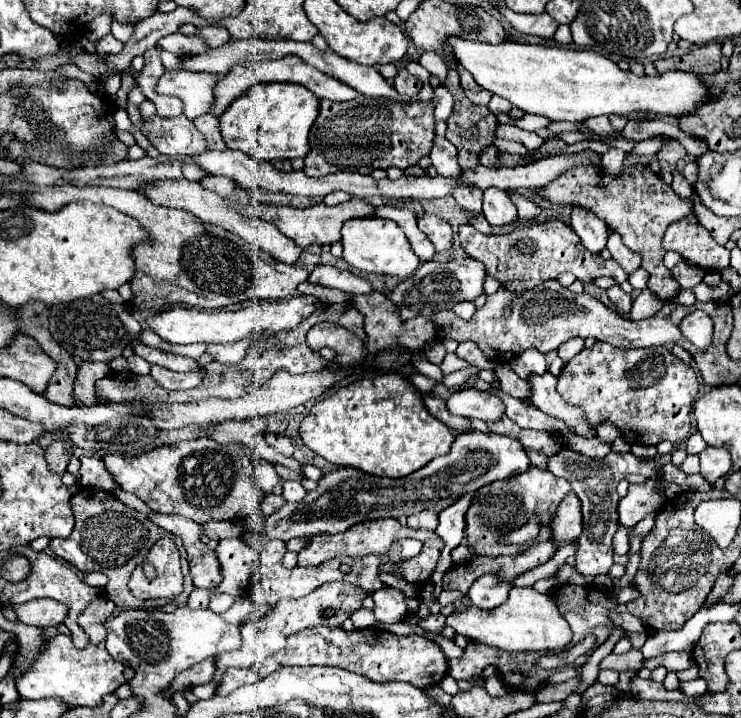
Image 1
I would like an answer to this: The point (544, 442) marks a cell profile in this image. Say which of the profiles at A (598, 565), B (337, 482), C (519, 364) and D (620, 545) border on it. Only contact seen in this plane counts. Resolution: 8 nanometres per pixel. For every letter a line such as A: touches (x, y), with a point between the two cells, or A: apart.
A: touches (553, 455)
B: touches (523, 448)
C: apart
D: apart

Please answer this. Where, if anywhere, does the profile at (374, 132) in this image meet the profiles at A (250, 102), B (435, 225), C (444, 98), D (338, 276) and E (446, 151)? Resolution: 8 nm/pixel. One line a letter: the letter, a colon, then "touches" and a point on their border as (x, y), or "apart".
A: touches (311, 127)
B: apart
C: touches (433, 112)
D: apart
E: touches (432, 144)

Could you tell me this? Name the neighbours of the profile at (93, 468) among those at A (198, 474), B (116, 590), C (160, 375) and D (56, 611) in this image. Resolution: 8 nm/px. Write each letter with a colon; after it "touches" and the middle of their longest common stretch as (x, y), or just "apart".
A: touches (109, 472)
B: touches (98, 488)
C: apart
D: apart

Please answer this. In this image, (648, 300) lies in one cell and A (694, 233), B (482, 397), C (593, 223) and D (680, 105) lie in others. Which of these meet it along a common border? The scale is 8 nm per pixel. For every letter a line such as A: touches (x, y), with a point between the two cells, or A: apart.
A: apart
B: apart
C: apart
D: apart

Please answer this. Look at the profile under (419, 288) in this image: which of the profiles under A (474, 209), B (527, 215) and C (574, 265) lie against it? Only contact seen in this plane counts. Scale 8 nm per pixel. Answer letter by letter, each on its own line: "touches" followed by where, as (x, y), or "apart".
A: apart
B: apart
C: touches (478, 261)

